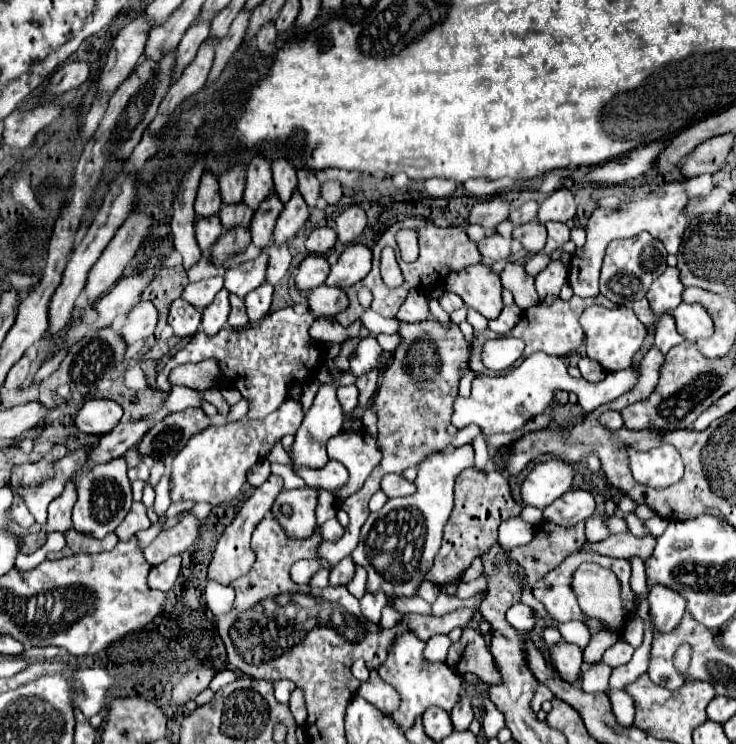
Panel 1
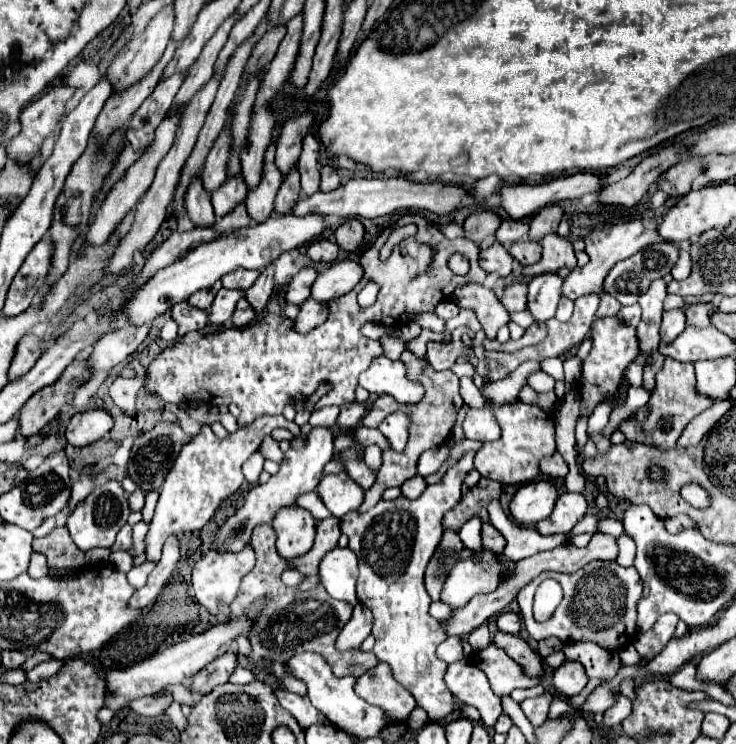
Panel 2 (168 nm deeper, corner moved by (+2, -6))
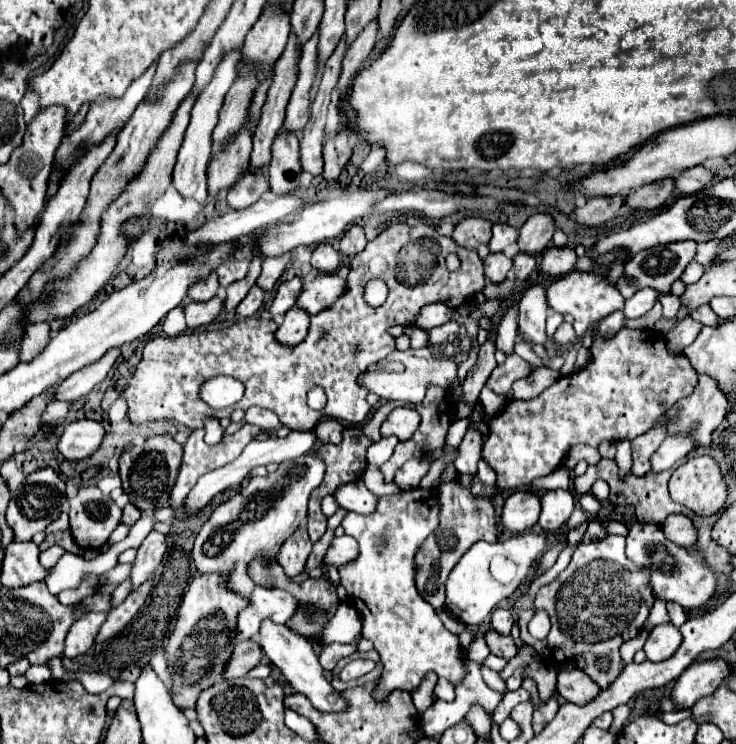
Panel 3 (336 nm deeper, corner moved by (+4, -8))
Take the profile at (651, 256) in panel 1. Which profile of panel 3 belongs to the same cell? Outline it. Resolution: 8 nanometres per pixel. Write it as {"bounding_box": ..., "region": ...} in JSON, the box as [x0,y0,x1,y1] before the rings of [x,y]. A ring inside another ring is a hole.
{"bounding_box":[617,240,697,298],"region":[[[685,240],[685,242],[671,242],[671,244],[665,244],[665,246],[655,246],[655,248],[649,248],[649,250],[641,250],[639,254],[635,254],[635,256],[631,256],[627,260],[625,274],[617,282],[617,290],[623,294],[623,298],[633,296],[641,288],[653,288],[659,294],[669,292],[671,290],[671,284],[681,278],[683,270],[693,260],[695,246],[697,246],[695,242]]]}

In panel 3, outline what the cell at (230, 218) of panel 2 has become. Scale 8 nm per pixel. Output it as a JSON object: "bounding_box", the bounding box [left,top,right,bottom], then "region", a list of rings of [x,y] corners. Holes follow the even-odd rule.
{"bounding_box":[227,170,269,210],"region":[[[259,170],[257,174],[253,172],[245,172],[229,190],[227,194],[227,202],[233,210],[243,210],[251,204],[255,204],[261,194],[265,194],[269,190],[269,180],[267,176]]]}

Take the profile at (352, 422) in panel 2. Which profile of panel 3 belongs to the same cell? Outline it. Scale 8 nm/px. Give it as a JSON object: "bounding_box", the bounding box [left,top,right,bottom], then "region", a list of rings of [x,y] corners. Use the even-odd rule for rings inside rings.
{"bounding_box":[313,420,341,444],"region":[[[323,420],[315,426],[313,434],[317,434],[317,440],[323,442],[323,444],[339,444],[341,442],[341,424],[337,420]]]}

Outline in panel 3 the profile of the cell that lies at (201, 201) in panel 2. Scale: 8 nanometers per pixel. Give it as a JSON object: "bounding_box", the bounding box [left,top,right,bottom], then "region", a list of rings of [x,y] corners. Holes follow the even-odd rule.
{"bounding_box":[173,50,241,204],"region":[[[241,50],[227,54],[223,58],[223,62],[217,66],[217,72],[215,72],[215,78],[211,80],[211,84],[195,100],[195,106],[193,106],[193,112],[191,112],[191,122],[187,126],[183,144],[181,144],[179,154],[177,154],[177,164],[173,168],[173,184],[175,184],[177,192],[185,198],[187,196],[195,198],[201,204],[207,204],[207,164],[209,164],[209,158],[211,158],[211,152],[213,152],[211,150],[211,146],[213,146],[211,132],[217,126],[217,116],[219,116],[221,106],[223,106],[223,98],[225,98],[227,90],[231,88],[231,84],[235,80],[235,70],[237,70],[239,58],[241,58]]]}

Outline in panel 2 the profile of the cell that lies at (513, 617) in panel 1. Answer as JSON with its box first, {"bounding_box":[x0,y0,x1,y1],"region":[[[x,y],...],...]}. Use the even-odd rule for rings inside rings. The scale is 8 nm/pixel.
{"bounding_box":[497,612,521,634],"region":[[[503,612],[503,614],[497,618],[497,626],[499,626],[501,632],[519,634],[519,630],[521,630],[521,618],[519,618],[519,614],[515,614],[515,612]]]}

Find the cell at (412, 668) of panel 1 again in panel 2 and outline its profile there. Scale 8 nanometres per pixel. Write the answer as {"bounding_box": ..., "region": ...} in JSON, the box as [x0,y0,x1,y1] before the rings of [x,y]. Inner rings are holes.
{"bounding_box":[341,452,475,720],"region":[[[465,452],[437,484],[425,488],[417,500],[401,504],[379,502],[365,514],[349,512],[341,518],[341,532],[349,536],[349,548],[359,558],[357,598],[373,612],[375,656],[391,666],[399,684],[403,684],[421,706],[429,720],[443,720],[455,710],[455,698],[443,676],[447,664],[435,654],[437,644],[447,636],[439,630],[439,620],[429,616],[431,598],[423,586],[425,568],[441,540],[441,518],[461,500],[465,476],[473,470],[475,452]]]}

